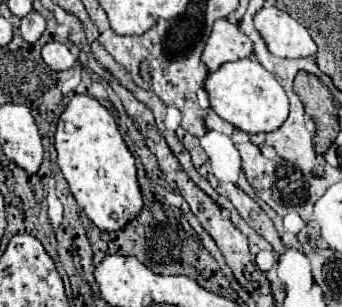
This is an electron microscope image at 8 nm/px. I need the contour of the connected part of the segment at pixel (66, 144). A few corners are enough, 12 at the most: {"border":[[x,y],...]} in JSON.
{"border":[[74,95],[56,129],[58,167],[104,231],[144,207],[114,117]]}

